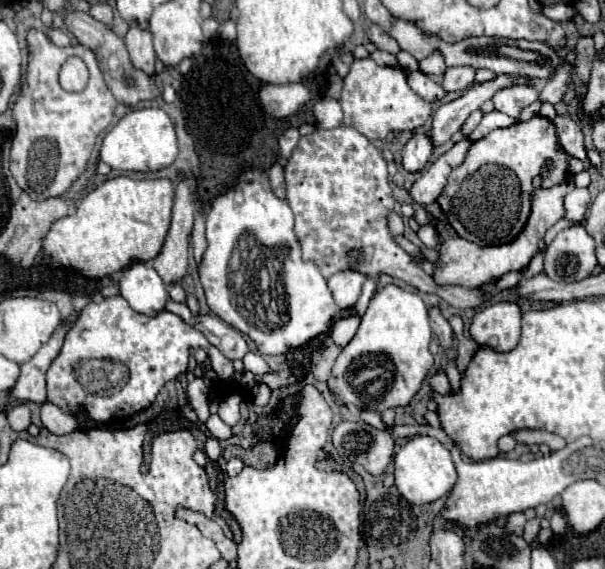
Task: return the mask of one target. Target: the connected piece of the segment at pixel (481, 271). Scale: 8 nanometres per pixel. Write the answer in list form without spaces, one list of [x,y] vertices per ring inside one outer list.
[[[569,173],[565,181],[561,181],[555,187],[537,187],[533,191],[531,197],[531,213],[529,219],[525,223],[525,227],[521,229],[521,233],[517,235],[515,241],[511,243],[503,243],[503,245],[485,245],[479,247],[471,241],[467,241],[465,237],[459,237],[449,223],[445,221],[435,221],[435,229],[439,233],[439,259],[435,263],[435,273],[433,279],[437,285],[459,285],[465,289],[477,289],[483,283],[495,283],[501,275],[509,273],[509,271],[521,271],[529,265],[531,257],[539,251],[539,241],[543,241],[543,235],[547,233],[547,229],[551,229],[561,217],[563,217],[563,197],[575,187],[575,175]]]

